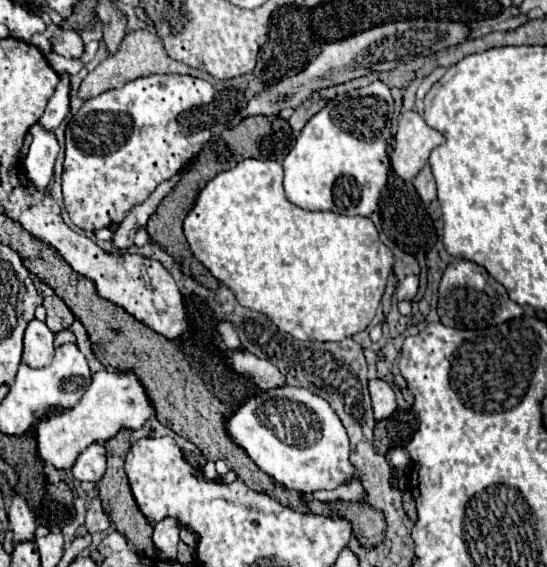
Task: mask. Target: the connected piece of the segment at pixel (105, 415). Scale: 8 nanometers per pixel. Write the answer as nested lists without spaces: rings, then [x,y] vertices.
[[[99,371],[93,375],[89,389],[75,407],[37,421],[37,455],[45,465],[71,469],[83,449],[93,443],[105,443],[123,427],[135,431],[151,415],[153,407],[149,405],[149,397],[133,373]]]

